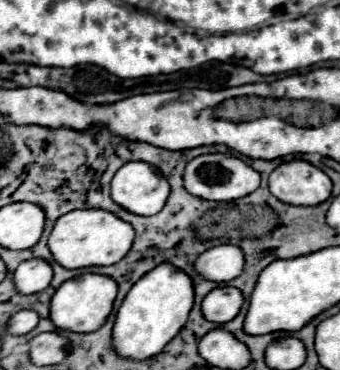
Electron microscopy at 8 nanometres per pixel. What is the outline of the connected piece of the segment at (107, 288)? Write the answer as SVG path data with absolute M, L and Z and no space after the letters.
M83 273L79 277L67 279L51 299L51 321L59 329L75 331L75 333L91 333L97 331L113 311L113 301L117 297L119 285L109 275L99 273Z

